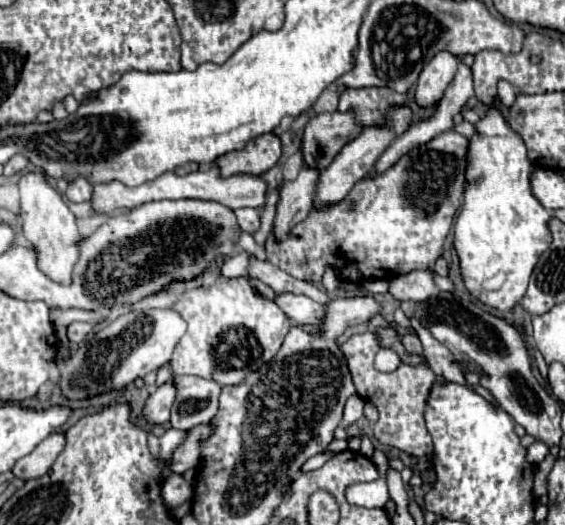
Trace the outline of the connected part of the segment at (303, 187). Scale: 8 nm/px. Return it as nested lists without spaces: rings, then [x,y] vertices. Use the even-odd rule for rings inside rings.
[[[303,166],[299,176],[291,182],[285,182],[281,188],[281,200],[277,204],[277,216],[273,224],[273,234],[277,240],[285,240],[289,230],[303,222],[307,214],[313,210],[315,190],[319,182],[319,170],[311,170]]]

